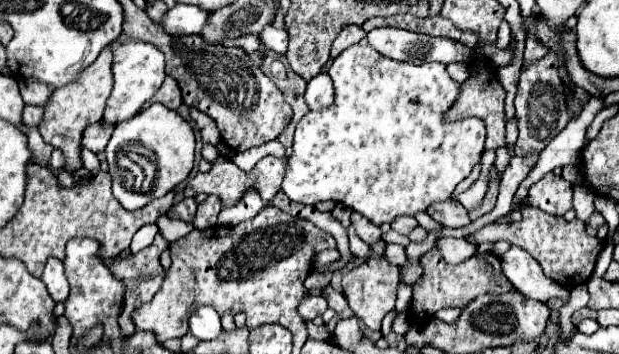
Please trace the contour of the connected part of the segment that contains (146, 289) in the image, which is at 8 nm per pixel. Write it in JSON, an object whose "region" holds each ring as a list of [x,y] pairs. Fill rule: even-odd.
{"region":[[[160,232],[155,235],[154,240],[155,241],[153,241],[149,247],[145,247],[143,251],[131,255],[129,259],[121,259],[121,261],[111,261],[111,259],[107,259],[107,261],[105,261],[105,263],[111,265],[113,275],[119,277],[119,279],[123,279],[125,285],[127,285],[127,293],[125,293],[125,309],[123,309],[123,313],[119,315],[119,325],[121,325],[121,333],[123,333],[123,337],[133,335],[135,325],[131,323],[131,313],[133,313],[139,305],[151,301],[151,297],[159,291],[159,285],[161,285],[163,275],[165,275],[165,269],[163,269],[161,263],[159,263],[159,255],[163,253],[163,249],[169,247],[169,243],[165,241],[165,237],[163,237]]]}

